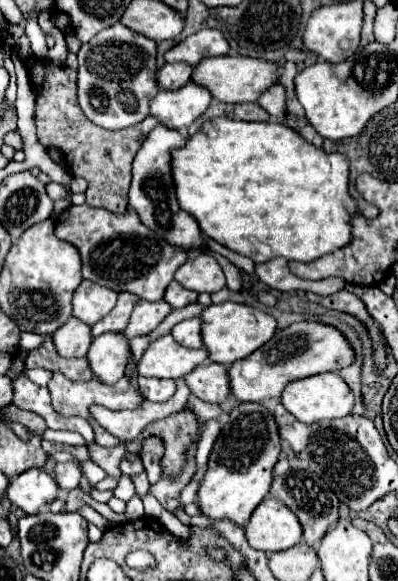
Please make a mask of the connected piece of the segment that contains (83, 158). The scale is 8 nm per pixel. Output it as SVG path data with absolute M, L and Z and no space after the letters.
M50 60L30 62L28 78L38 90L36 108L34 108L34 122L36 122L36 136L44 148L58 148L64 154L66 166L74 176L80 176L88 182L86 190L86 204L106 208L114 214L126 214L128 210L128 188L132 180L132 160L140 146L144 144L146 136L158 124L156 118L148 116L140 124L134 124L126 130L104 130L92 124L82 110L78 108L76 98L76 72L68 66L56 66Z

